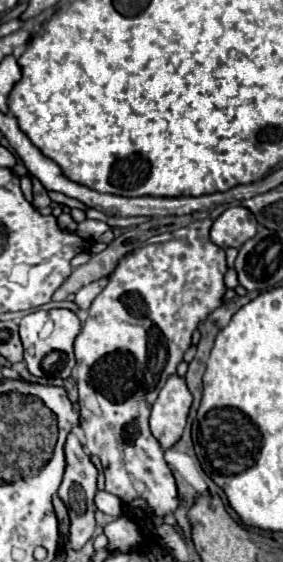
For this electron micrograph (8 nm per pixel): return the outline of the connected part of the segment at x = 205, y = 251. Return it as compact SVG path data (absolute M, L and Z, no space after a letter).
M204 218L204 220L194 220L190 222L186 228L180 228L173 232L165 232L148 239L141 247L130 252L116 266L110 282L106 284L106 288L94 298L90 310L88 310L88 318L84 320L82 324L82 330L80 334L76 336L76 342L74 342L74 352L76 352L76 384L78 384L78 392L80 392L80 398L78 398L78 406L80 406L80 426L84 430L84 436L88 440L88 450L90 454L96 454L100 460L102 460L102 468L104 468L104 476L106 476L106 492L110 494L116 494L120 500L124 500L126 504L132 502L134 498L144 498L152 510L152 518L142 518L142 528L152 528L154 524L162 522L162 516L166 514L172 514L176 508L178 508L178 492L176 492L176 482L174 482L174 476L164 460L164 450L160 448L158 440L152 436L150 428L148 428L148 418L150 418L150 408L154 404L154 400L158 398L158 392L162 388L162 384L166 382L166 378L170 374L176 374L176 366L182 362L182 356L184 352L190 348L192 344L192 332L206 320L206 316L216 310L220 304L222 304L222 296L226 292L226 286L224 286L224 272L228 270L226 268L226 258L224 258L224 248L218 248L212 240L210 240L210 224L212 220L210 218Z

